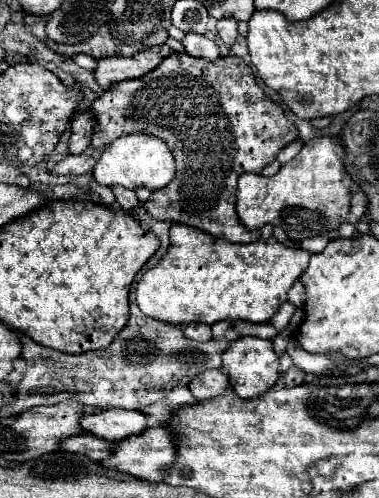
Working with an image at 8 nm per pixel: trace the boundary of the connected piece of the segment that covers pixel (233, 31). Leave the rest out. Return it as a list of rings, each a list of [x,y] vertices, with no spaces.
[[[222,18],[218,20],[218,36],[226,46],[232,46],[238,38],[238,22],[234,18]]]

